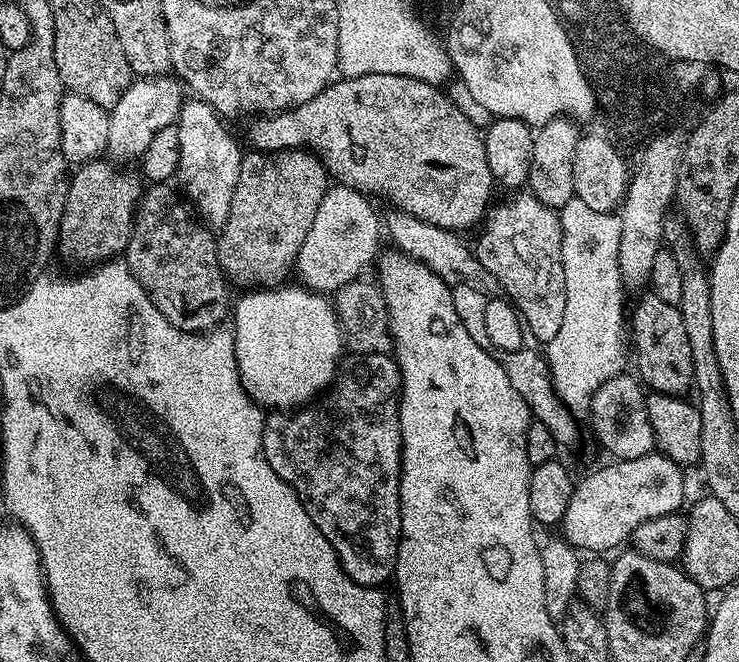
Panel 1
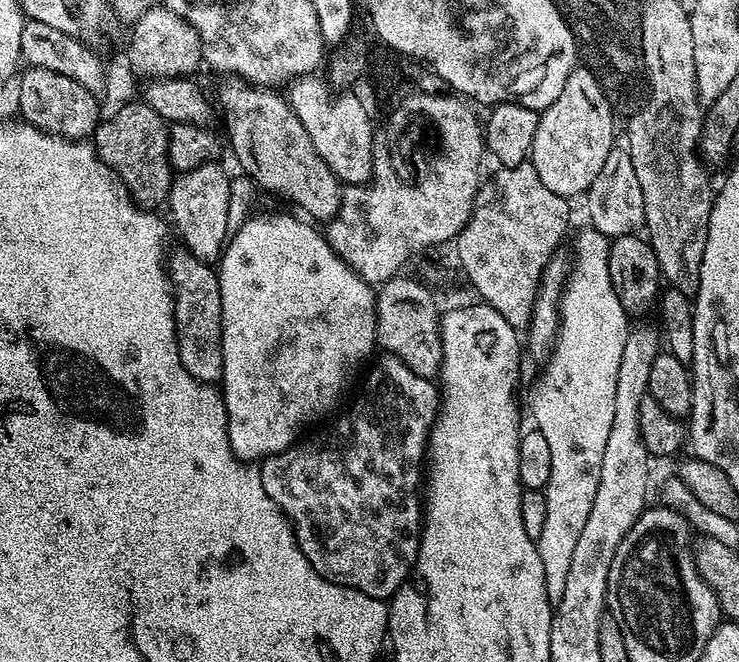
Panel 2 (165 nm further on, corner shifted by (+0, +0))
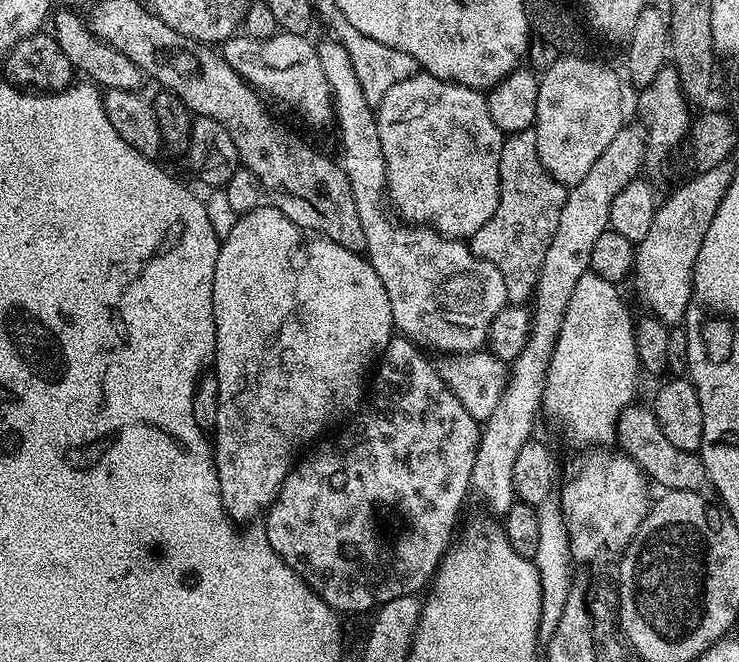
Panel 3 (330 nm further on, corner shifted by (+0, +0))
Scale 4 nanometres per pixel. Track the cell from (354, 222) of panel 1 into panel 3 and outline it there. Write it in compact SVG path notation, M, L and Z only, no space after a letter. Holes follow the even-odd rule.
M420 70L415 75L398 82L390 90L387 90L379 107L375 109L375 114L378 122L378 138L382 138L382 154L386 158L386 166L388 167L388 190L386 196L390 201L391 207L405 221L435 228L440 235L449 238L470 238L478 230L482 230L482 226L486 226L486 222L490 222L490 218L494 218L494 210L498 210L500 159L502 158L505 133L500 132L498 126L494 124L494 118L490 118L488 98L483 91L468 88L464 84L456 84L453 80L443 80L438 76L432 76L429 72Z

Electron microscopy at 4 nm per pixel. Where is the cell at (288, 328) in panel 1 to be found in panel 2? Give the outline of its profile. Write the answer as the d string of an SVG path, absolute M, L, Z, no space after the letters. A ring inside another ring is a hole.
M260 216L257 220L248 218L237 232L232 232L224 245L218 261L220 293L222 294L222 358L224 359L224 379L222 395L228 419L228 441L232 452L239 460L260 462L265 456L284 452L290 445L297 443L300 431L307 424L320 420L340 400L340 395L348 388L352 375L365 367L364 359L377 351L376 342L376 292L331 248L325 233L320 232L307 219L295 220L292 216Z

